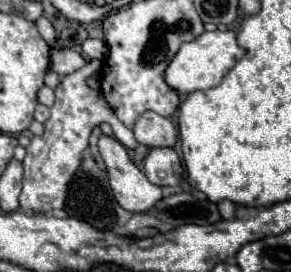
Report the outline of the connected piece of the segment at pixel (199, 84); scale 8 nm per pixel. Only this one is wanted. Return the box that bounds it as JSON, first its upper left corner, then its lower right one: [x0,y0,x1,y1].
[166,30,246,94]

